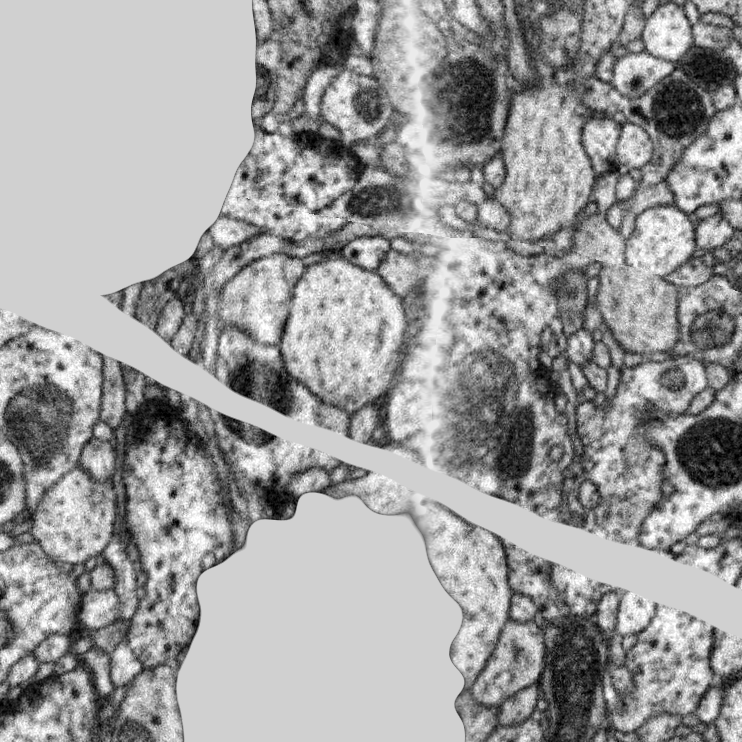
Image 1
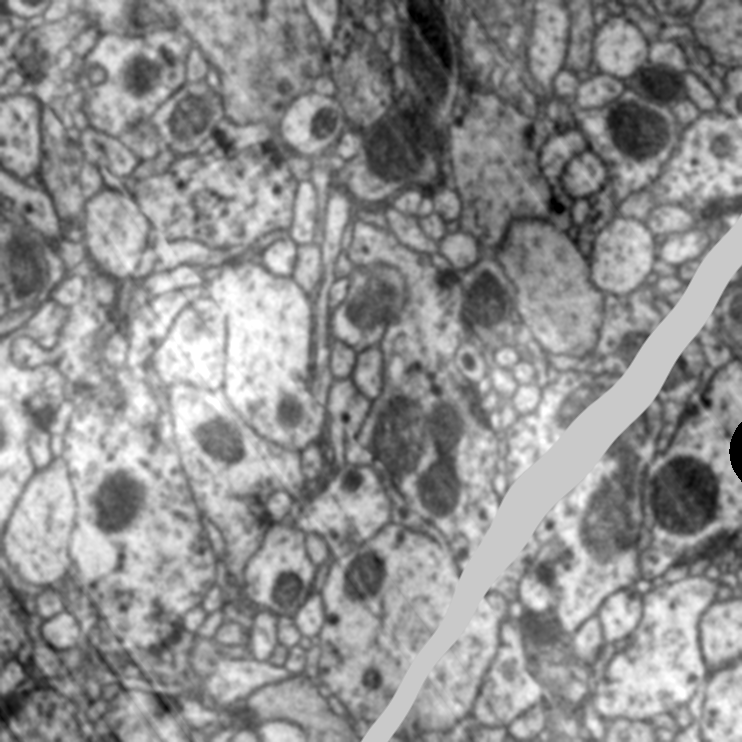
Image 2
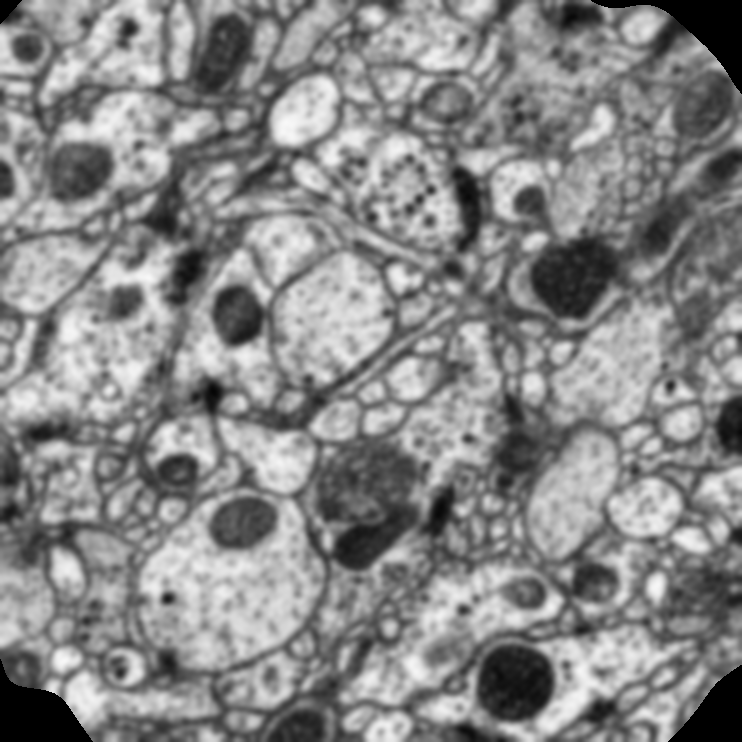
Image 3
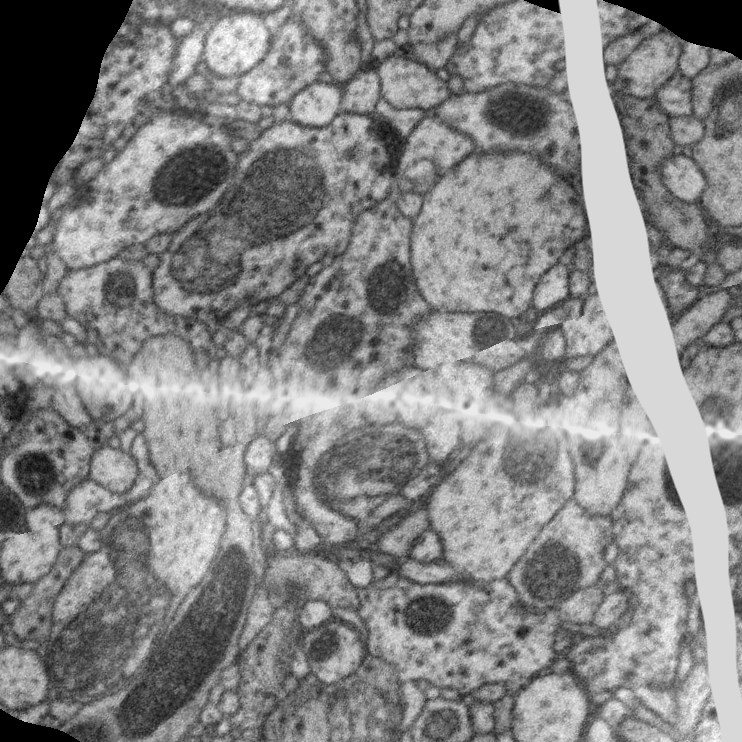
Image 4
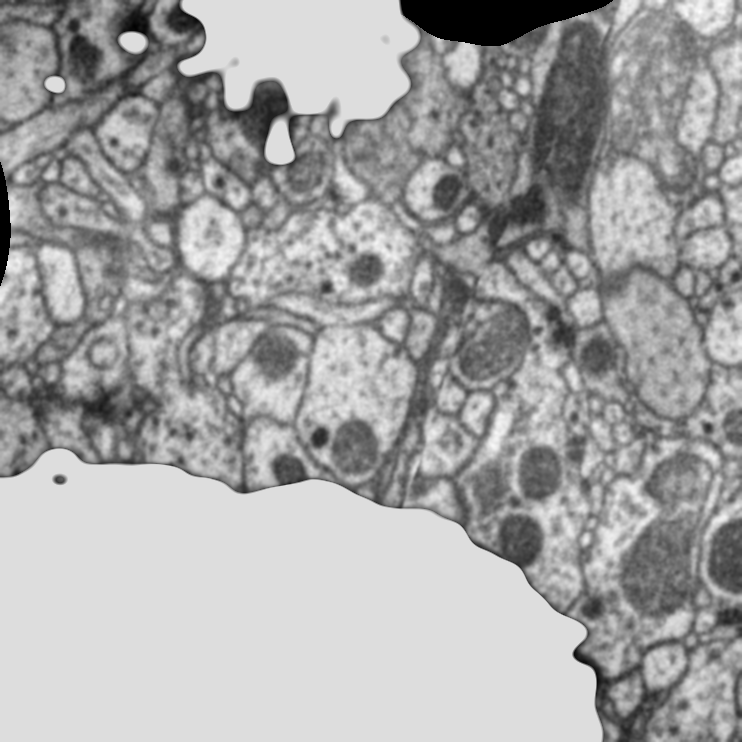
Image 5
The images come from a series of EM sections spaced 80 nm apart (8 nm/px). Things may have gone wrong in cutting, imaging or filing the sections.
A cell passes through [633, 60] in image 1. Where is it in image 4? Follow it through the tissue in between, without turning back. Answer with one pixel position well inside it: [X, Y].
[42, 519]

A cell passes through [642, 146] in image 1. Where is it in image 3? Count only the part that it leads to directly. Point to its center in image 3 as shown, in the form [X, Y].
[682, 426]

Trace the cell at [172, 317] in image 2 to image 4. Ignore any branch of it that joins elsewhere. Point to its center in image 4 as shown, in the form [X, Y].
[580, 607]

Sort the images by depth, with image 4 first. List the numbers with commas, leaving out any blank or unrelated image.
4, 5, 2, 3, 1

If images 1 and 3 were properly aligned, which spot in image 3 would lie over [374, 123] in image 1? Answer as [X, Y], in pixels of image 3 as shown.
[521, 214]

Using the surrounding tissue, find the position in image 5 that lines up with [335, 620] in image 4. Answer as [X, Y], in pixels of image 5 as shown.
[443, 222]

